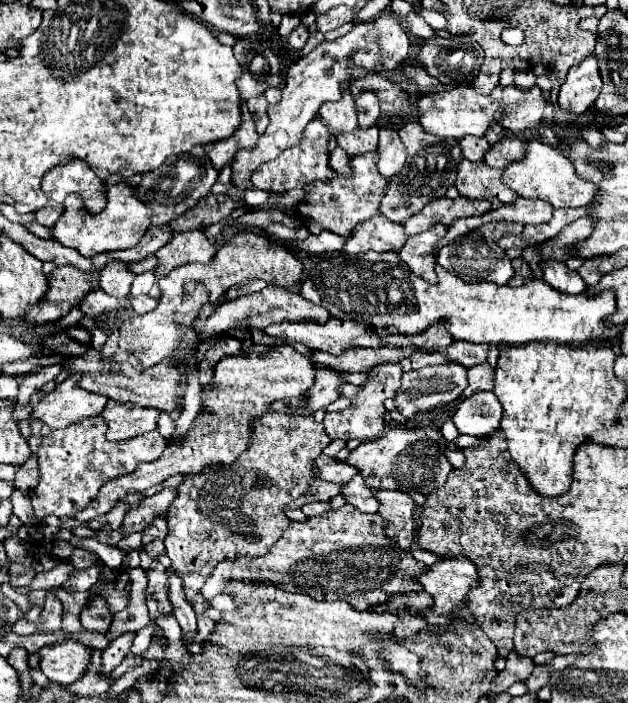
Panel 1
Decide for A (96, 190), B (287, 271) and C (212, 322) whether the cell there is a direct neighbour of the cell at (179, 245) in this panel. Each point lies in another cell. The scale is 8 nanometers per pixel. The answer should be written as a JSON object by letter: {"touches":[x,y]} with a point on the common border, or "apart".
{"A":"apart","B":{"touches":[179,266]},"C":"apart"}

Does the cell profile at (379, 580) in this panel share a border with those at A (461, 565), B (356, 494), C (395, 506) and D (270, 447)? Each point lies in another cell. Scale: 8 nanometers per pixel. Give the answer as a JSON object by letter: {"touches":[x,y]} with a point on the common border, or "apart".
{"A":{"touches":[415,575]},"B":{"touches":[360,510]},"C":{"touches":[389,538]},"D":{"touches":[269,549]}}

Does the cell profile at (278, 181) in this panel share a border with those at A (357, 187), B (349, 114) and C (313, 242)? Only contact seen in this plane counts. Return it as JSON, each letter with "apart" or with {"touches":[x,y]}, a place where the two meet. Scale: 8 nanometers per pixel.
{"A":{"touches":[320,180]},"B":{"touches":[325,124]},"C":"apart"}

